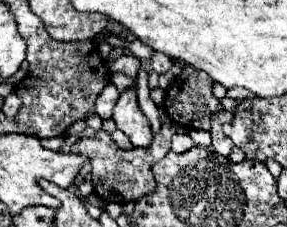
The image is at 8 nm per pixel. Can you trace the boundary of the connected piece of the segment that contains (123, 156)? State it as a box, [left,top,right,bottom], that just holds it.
[71,122,177,204]

